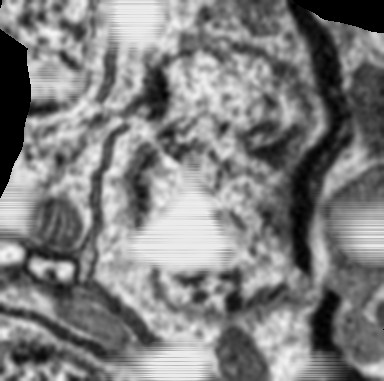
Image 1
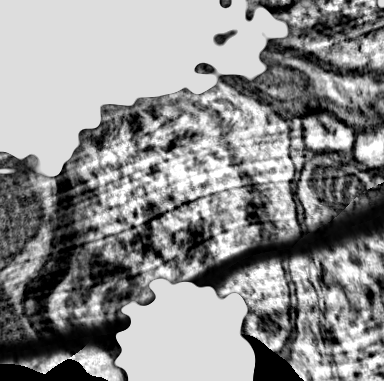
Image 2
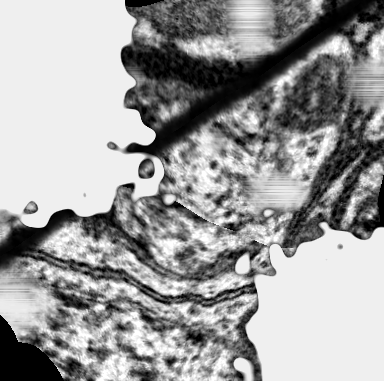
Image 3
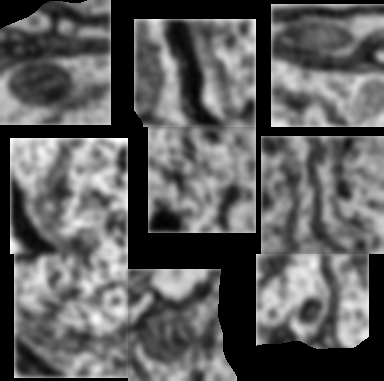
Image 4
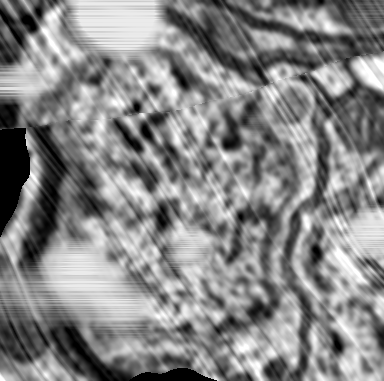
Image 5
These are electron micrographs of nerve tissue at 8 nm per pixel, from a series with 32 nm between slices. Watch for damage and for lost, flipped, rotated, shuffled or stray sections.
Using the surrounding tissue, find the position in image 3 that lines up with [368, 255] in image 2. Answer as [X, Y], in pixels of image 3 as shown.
[95, 362]

